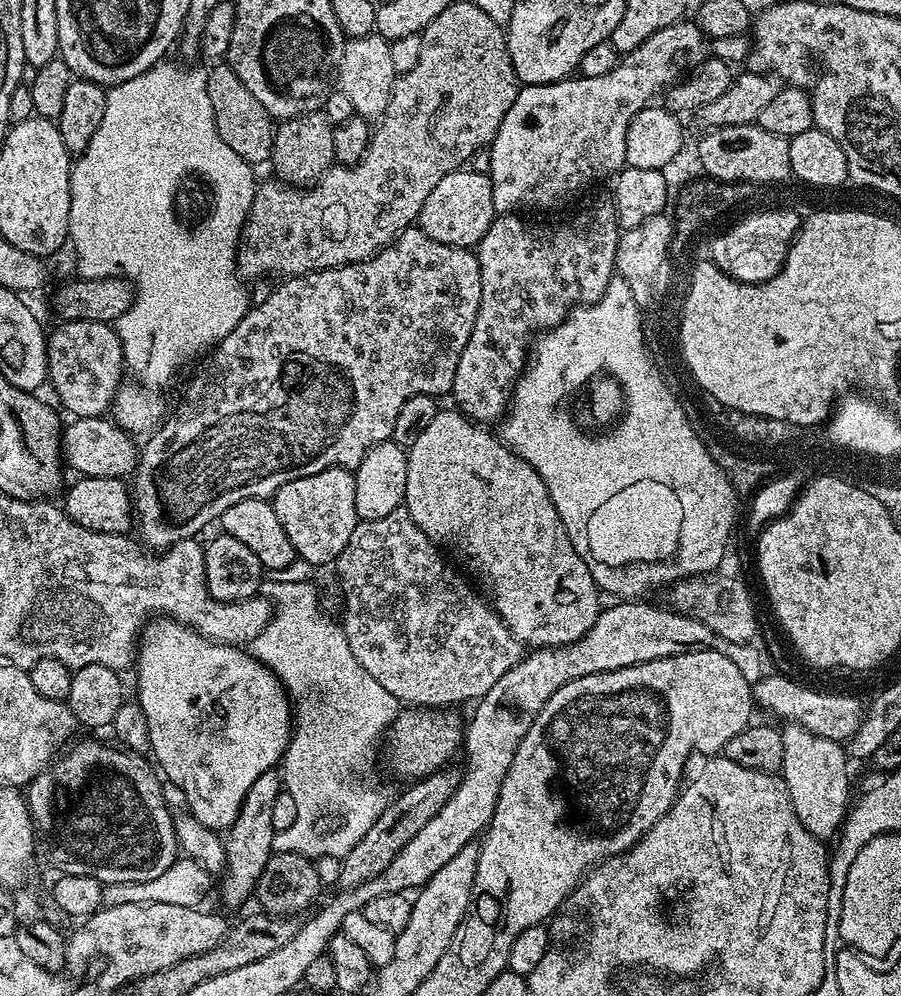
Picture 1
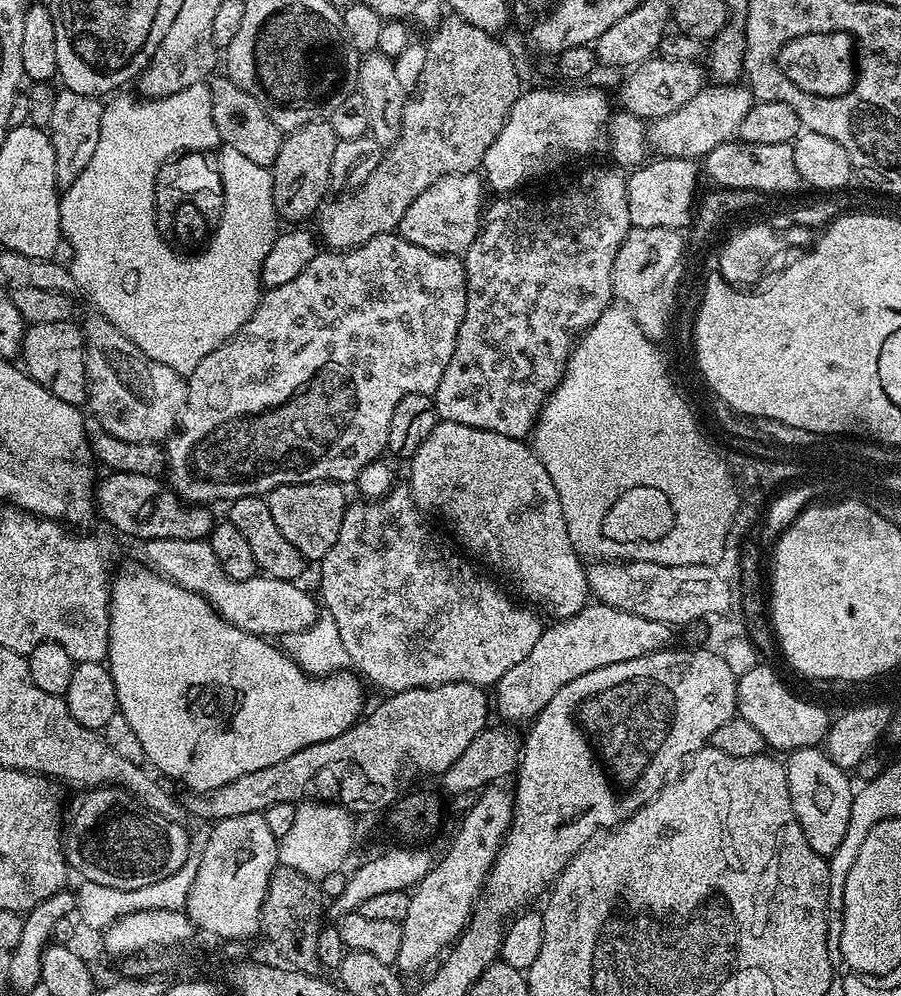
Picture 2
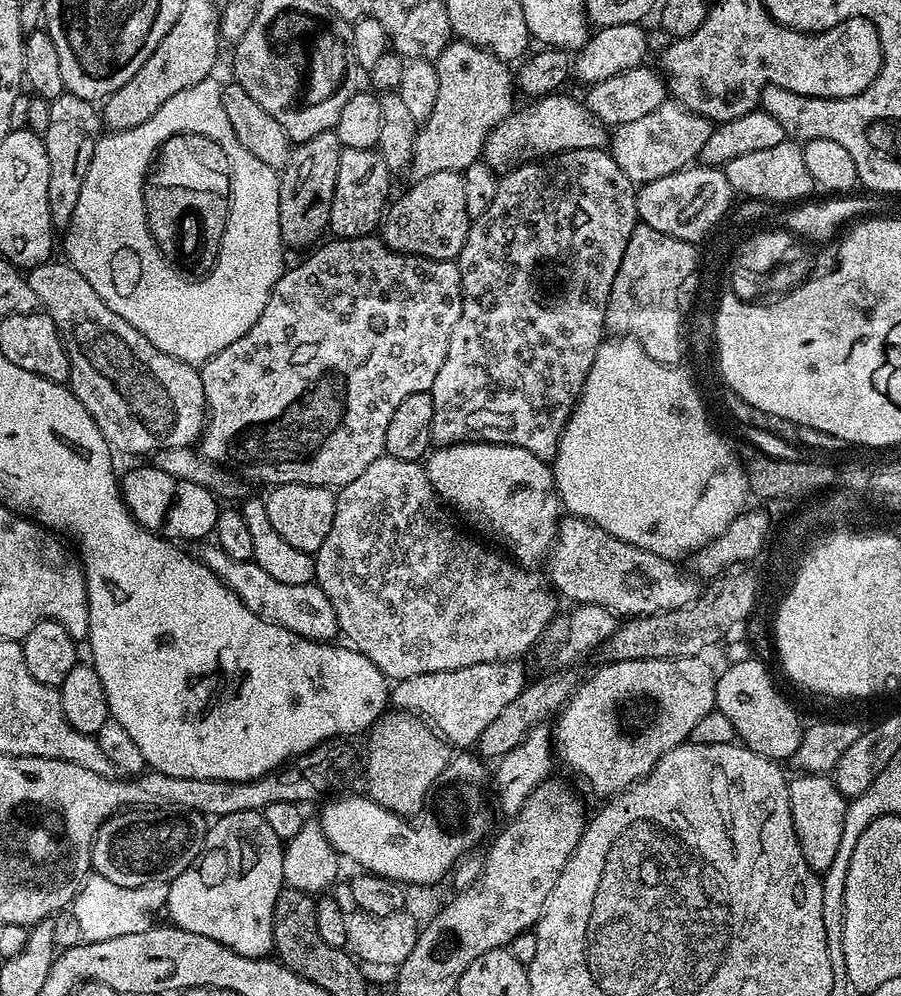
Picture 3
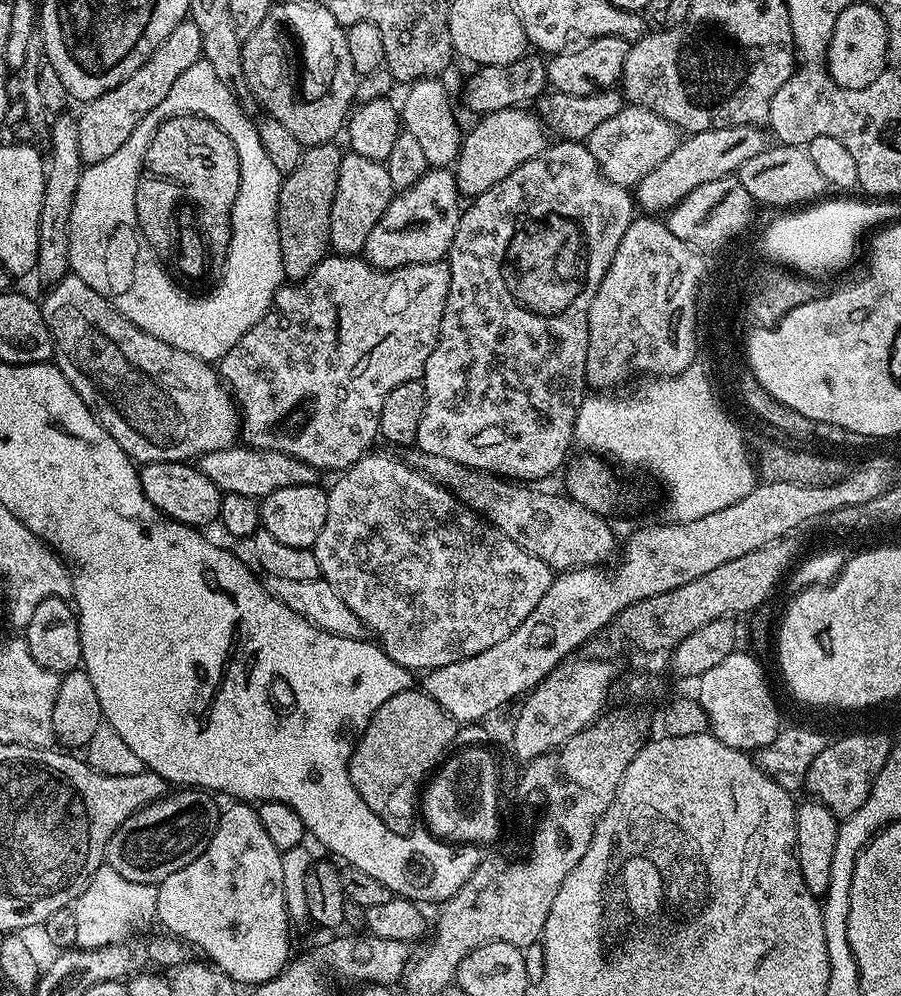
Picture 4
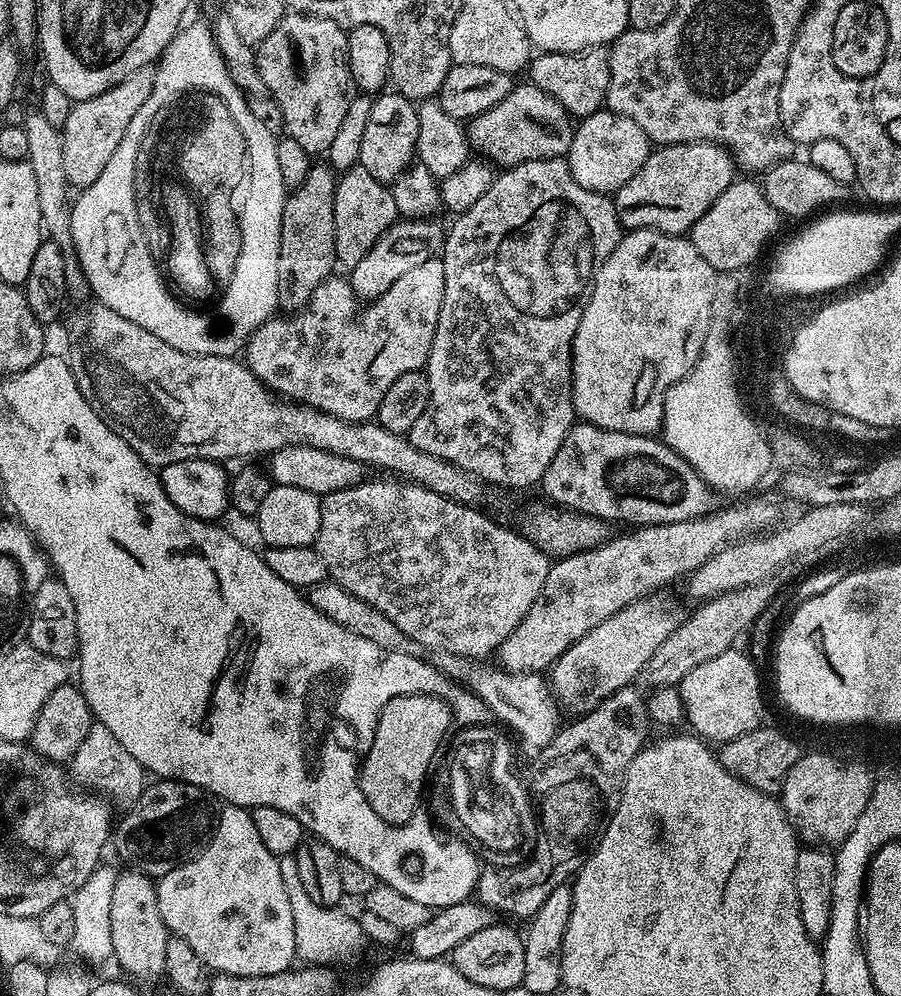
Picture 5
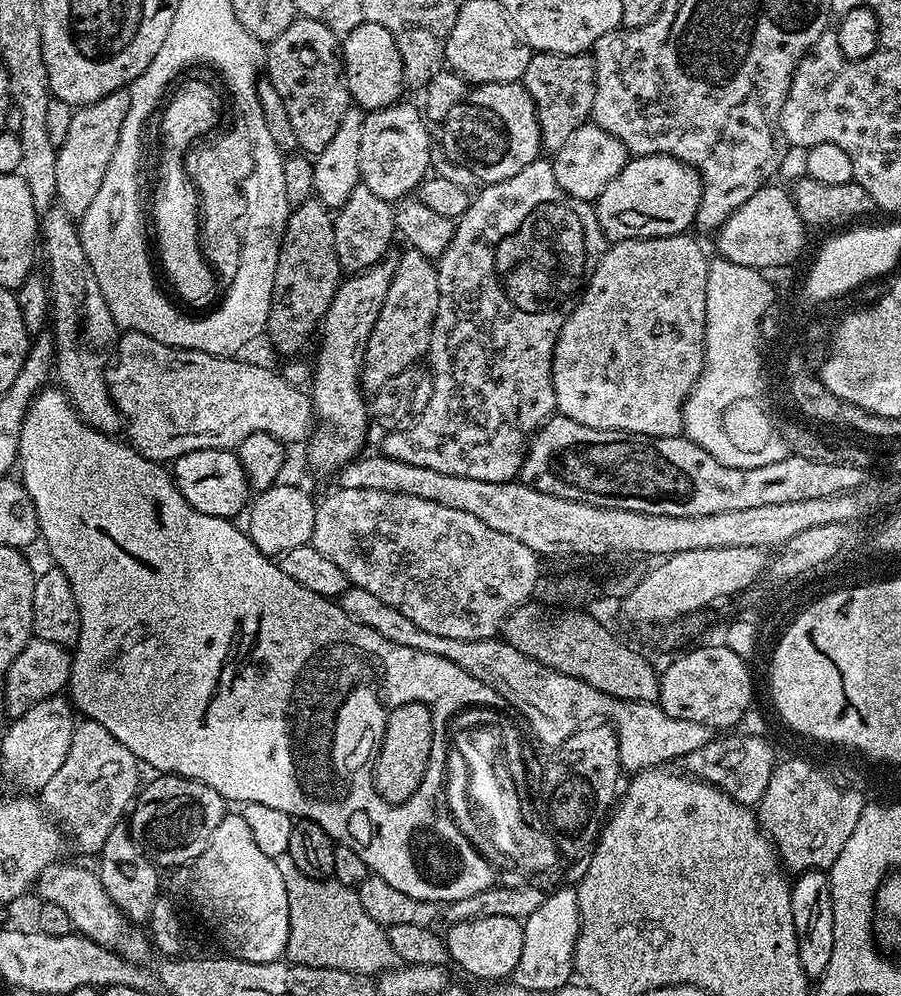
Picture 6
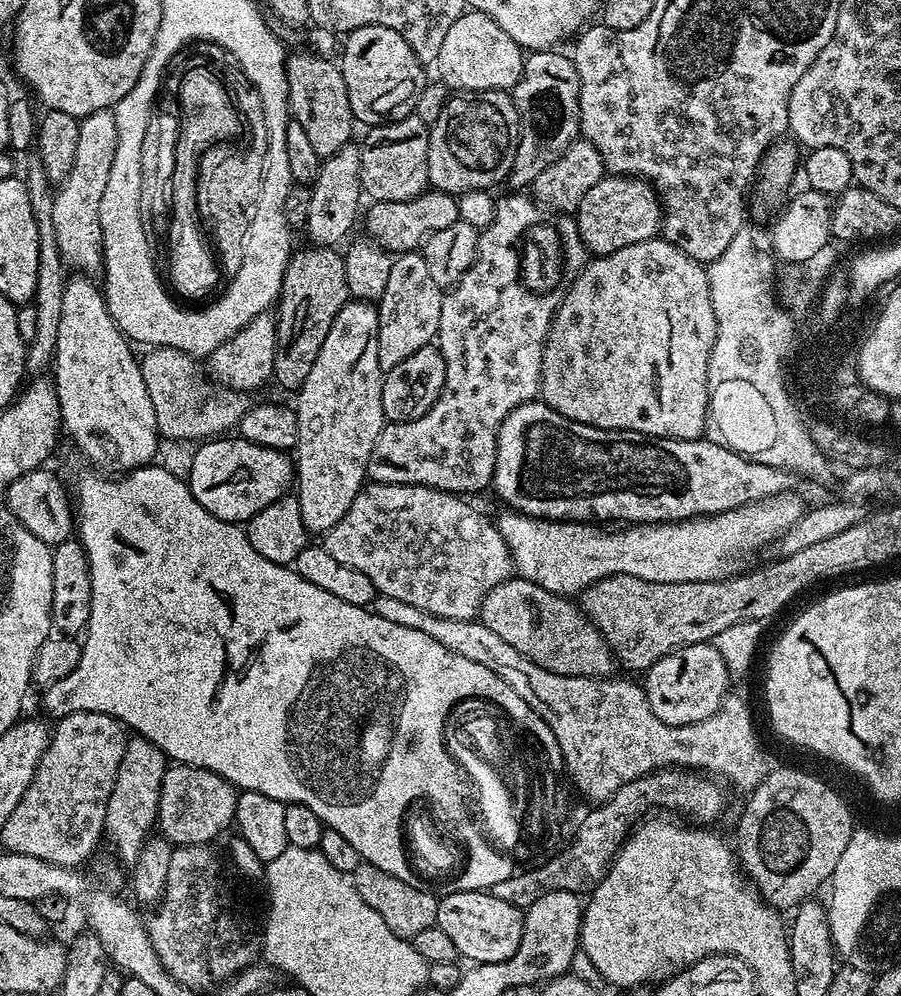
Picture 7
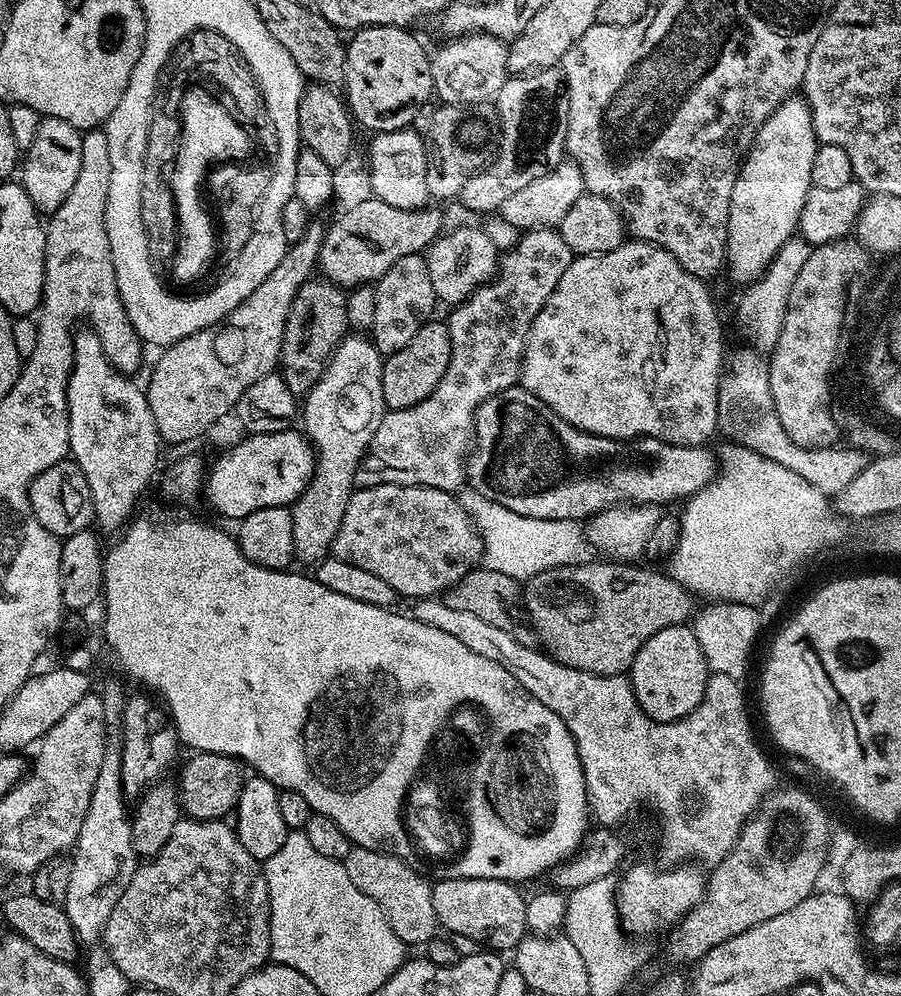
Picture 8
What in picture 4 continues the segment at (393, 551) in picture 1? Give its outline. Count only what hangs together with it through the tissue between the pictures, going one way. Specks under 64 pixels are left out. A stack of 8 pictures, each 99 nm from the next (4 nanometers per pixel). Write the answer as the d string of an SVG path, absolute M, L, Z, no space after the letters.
M369 454L353 464L337 480L340 481L333 488L327 489L326 526L322 526L322 534L318 534L311 550L318 558L322 579L330 582L334 590L338 590L338 598L342 598L342 602L346 602L346 606L350 606L350 610L358 614L365 629L375 637L380 647L384 649L384 653L398 666L409 670L417 670L416 668L431 670L450 666L450 662L465 660L474 654L482 654L482 650L490 650L490 646L498 646L502 638L510 638L510 634L514 634L514 630L518 630L518 626L522 626L522 622L530 618L534 606L542 602L542 594L550 590L554 579L554 570L550 565L542 562L542 558L534 558L534 554L522 550L518 542L502 534L502 530L488 523L481 513L466 507L452 493L447 492L445 488L439 488L433 480L411 468L403 459L395 460L392 456Z

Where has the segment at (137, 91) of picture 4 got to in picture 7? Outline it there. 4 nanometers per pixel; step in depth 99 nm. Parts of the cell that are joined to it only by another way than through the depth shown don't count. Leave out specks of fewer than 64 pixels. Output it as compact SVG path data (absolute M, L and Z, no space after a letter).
M98 110L79 121L78 142L74 146L74 166L67 178L59 181L53 198L54 235L65 269L75 270L80 274L101 271L104 254L100 207L106 182L110 178L110 166L114 166L116 147L118 126L114 126L114 114L111 110Z

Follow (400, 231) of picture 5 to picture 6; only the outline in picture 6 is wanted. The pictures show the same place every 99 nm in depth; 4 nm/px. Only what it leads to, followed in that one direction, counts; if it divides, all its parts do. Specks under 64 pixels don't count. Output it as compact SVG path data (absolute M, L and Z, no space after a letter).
M389 254L366 271L341 279L330 310L324 315L320 353L316 356L316 368L314 364L310 372L312 411L319 424L306 441L309 462L324 472L339 473L351 460L357 459L368 436L370 404L366 396L364 400L366 392L362 387L364 355L378 314L382 314L390 282L396 273L396 262L397 257Z

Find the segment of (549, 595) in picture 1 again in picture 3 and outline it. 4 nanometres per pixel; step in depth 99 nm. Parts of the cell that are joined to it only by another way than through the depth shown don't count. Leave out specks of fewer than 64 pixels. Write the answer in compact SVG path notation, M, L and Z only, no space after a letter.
M446 444L433 447L427 453L426 471L430 478L430 486L449 509L457 508L478 531L501 540L517 561L532 566L535 565L535 560L543 561L547 557L552 542L556 539L558 497L552 479L552 469L541 457L513 444Z

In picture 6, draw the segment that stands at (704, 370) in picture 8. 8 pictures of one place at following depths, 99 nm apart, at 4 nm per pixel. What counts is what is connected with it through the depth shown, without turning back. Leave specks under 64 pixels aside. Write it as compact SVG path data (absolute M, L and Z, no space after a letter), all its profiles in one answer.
M681 234L679 236L663 236L662 238L650 238L649 240L618 240L611 246L605 247L599 260L595 261L590 275L575 301L572 313L566 318L562 330L556 339L554 346L554 358L552 359L552 381L554 382L554 394L556 395L556 406L559 415L570 418L582 426L591 428L601 428L602 430L614 430L615 432L637 432L643 436L678 436L684 432L684 404L692 393L692 388L699 382L700 374L704 366L704 339L706 338L706 290L709 257L704 257L704 252L700 249L700 244L696 240L691 240L691 235Z

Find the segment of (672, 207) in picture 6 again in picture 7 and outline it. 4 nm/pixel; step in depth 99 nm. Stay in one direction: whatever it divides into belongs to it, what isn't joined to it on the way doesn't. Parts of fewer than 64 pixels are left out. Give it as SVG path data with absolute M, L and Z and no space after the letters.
M605 174L590 186L576 207L574 219L585 249L596 256L608 256L614 250L622 250L622 246L657 239L662 232L664 209L656 189L648 181L634 176Z

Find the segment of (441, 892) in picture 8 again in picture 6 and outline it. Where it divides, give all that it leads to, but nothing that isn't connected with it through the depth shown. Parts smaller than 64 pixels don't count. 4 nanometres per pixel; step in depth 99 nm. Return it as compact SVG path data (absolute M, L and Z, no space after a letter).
M474 918L473 920L463 920L458 924L452 924L446 933L446 941L448 945L448 955L451 963L457 964L464 972L469 972L472 976L477 976L480 980L498 980L502 976L504 978L511 977L512 972L518 966L518 962L522 958L522 942L524 941L524 926L521 921L514 918Z

